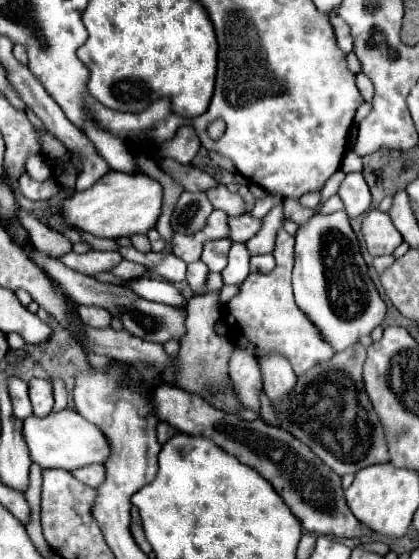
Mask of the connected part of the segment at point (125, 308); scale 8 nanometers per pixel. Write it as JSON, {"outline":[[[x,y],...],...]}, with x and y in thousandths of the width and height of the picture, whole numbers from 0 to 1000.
{"outline":[[[84,444],[69,447],[69,462],[93,476],[103,479],[122,497],[131,497],[141,504],[141,512],[184,540],[184,544],[208,544],[208,547],[236,547],[236,551],[251,551],[260,555],[265,562],[279,562],[279,569],[294,576],[294,587],[303,594],[313,594],[317,601],[332,601],[337,608],[360,608],[360,612],[399,612],[403,605],[432,605],[437,594],[442,594],[442,562],[418,551],[418,547],[399,547],[399,544],[379,544],[379,540],[356,540],[337,530],[327,530],[317,519],[298,515],[298,512],[274,512],[274,508],[251,508],[251,504],[236,504],[217,494],[193,494],[189,487],[174,487],[169,479],[150,476],[146,465],[136,462],[122,462],[122,458],[107,458],[98,451],[88,451]]]}

